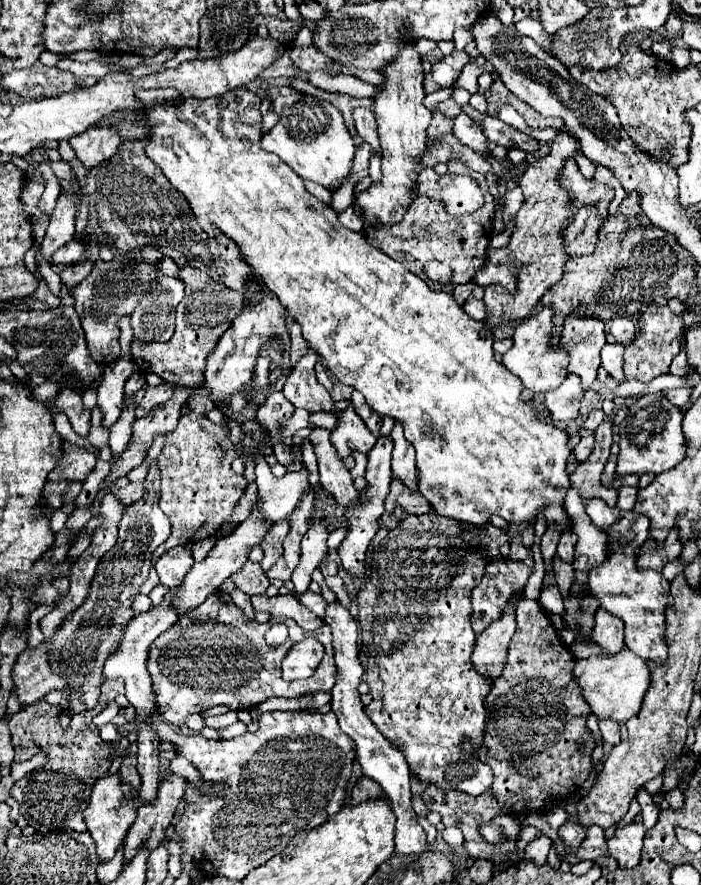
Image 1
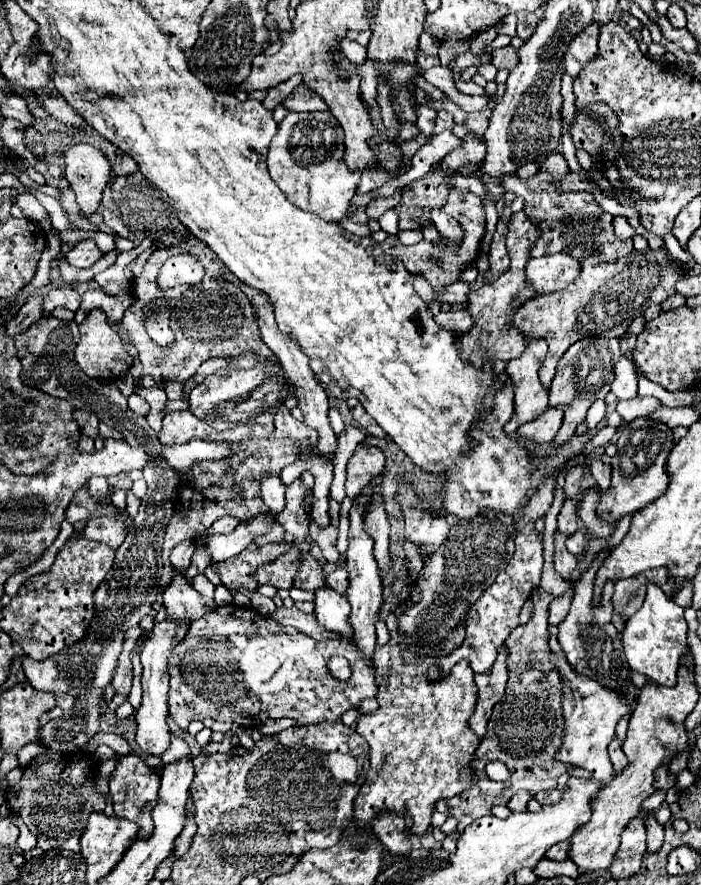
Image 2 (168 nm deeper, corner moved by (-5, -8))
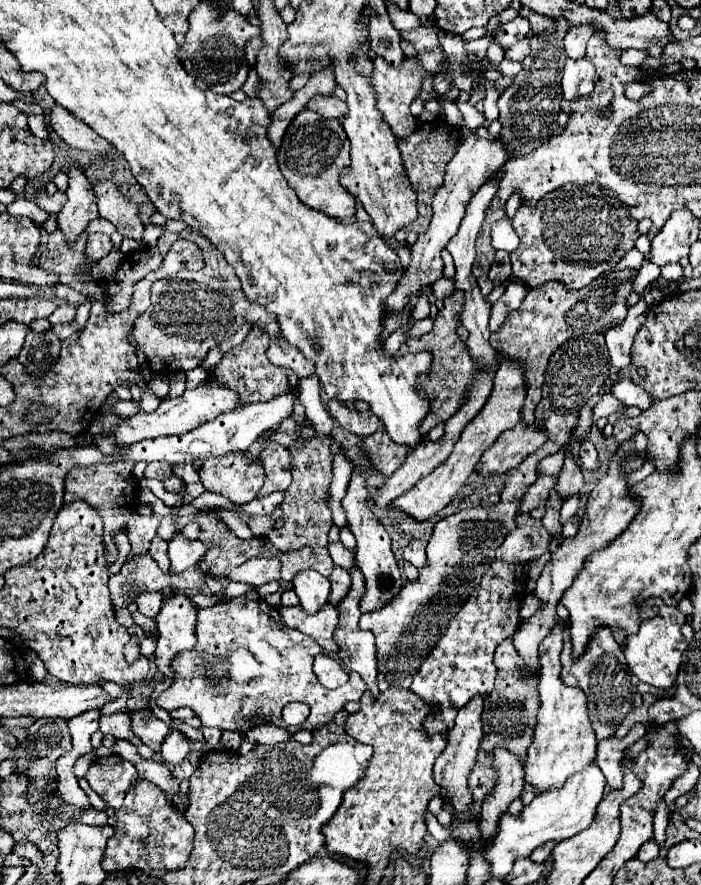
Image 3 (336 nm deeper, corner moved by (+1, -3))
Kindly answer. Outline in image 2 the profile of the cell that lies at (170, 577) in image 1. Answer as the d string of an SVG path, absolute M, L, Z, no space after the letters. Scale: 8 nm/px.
M175 571L171 583L163 591L163 601L167 607L167 617L169 619L199 619L205 613L215 609L215 601L203 597L199 591L195 591L189 583L185 573Z

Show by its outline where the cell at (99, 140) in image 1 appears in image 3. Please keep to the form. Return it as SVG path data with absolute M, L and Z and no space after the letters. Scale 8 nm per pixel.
M77 164L69 172L67 196L69 196L67 204L57 214L57 226L65 234L65 242L69 246L73 246L77 236L87 230L87 224L91 220L99 218L97 202L95 202L95 194L91 190L91 184Z

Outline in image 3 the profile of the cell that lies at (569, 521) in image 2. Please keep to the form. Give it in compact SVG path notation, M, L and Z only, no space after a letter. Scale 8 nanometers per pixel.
M571 444L565 446L565 462L563 462L563 468L559 472L559 478L557 478L557 490L563 494L563 498L579 492L585 484L583 480L583 474L581 474L581 468L579 464L573 460L571 456Z

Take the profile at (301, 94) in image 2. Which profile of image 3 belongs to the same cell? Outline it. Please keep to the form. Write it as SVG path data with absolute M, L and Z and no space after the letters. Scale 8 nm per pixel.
M317 96L309 102L309 108L317 114L321 114L323 118L345 118L347 114L347 106L345 102L341 102L337 96Z

